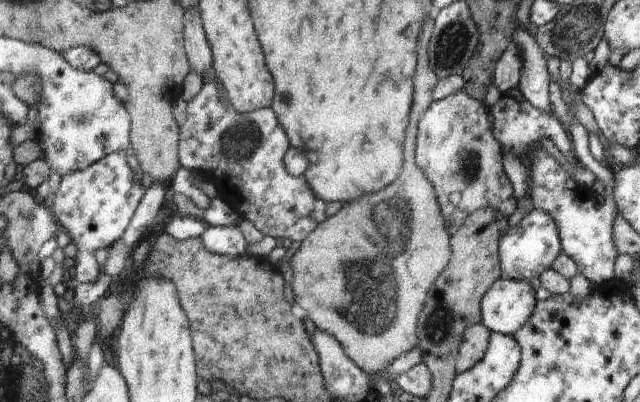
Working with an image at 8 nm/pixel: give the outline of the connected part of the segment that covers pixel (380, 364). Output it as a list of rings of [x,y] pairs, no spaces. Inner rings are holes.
[[[426,19],[424,25],[422,25],[422,31],[418,35],[418,67],[416,67],[416,75],[414,75],[414,103],[412,103],[412,111],[410,111],[410,125],[406,129],[406,135],[404,139],[404,167],[399,178],[392,182],[390,186],[386,186],[383,190],[376,191],[375,193],[362,195],[359,199],[346,202],[342,209],[338,213],[331,215],[323,223],[320,223],[316,227],[315,231],[308,235],[305,241],[302,241],[299,249],[291,257],[290,265],[293,269],[293,294],[294,302],[297,302],[300,307],[306,309],[308,317],[314,321],[314,325],[326,333],[330,333],[332,337],[336,337],[338,343],[344,347],[346,355],[360,368],[364,373],[367,373],[370,377],[383,374],[388,366],[391,365],[395,359],[400,358],[400,355],[408,354],[408,351],[412,351],[414,347],[417,347],[418,333],[417,333],[417,321],[422,311],[423,305],[426,301],[428,289],[430,285],[436,281],[436,277],[446,269],[448,261],[450,261],[450,237],[448,237],[448,231],[446,231],[446,225],[444,225],[444,217],[442,217],[442,208],[439,206],[438,196],[435,193],[434,185],[431,180],[424,175],[423,170],[419,167],[419,164],[415,162],[415,150],[417,128],[419,127],[419,121],[422,113],[432,105],[434,99],[432,99],[432,91],[434,91],[434,85],[438,83],[439,77],[430,69],[428,61],[428,41],[430,41],[430,35],[433,34],[432,27],[434,27],[434,19]]]

